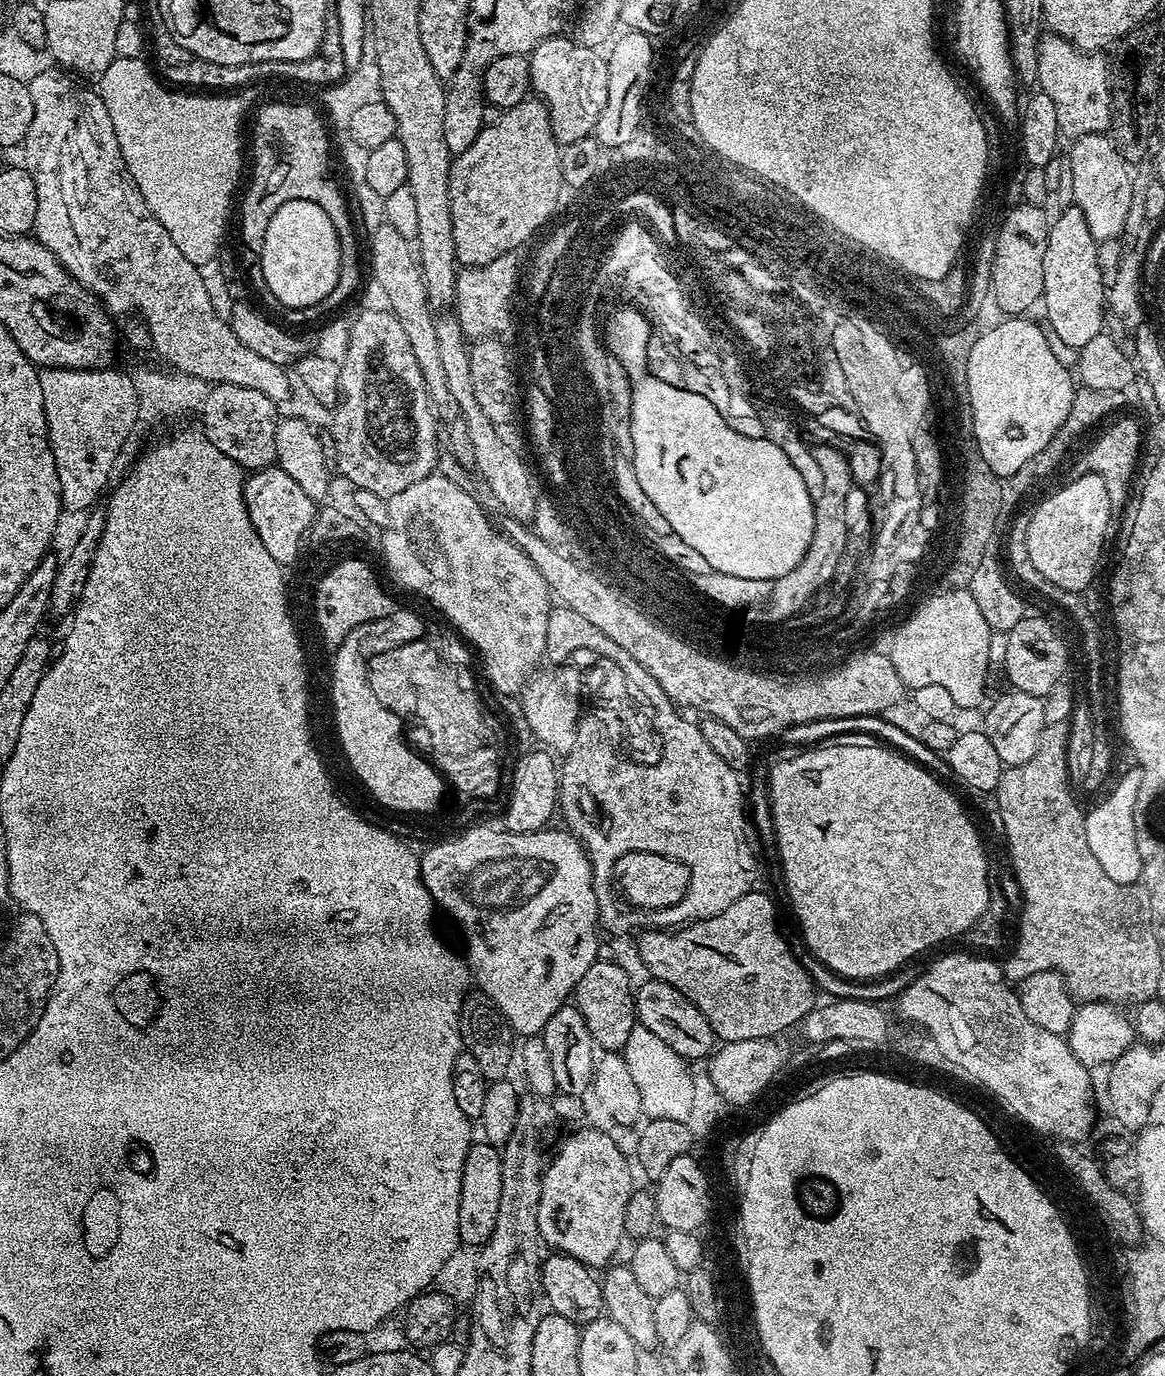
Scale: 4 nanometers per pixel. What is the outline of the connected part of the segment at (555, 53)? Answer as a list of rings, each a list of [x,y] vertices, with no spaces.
[[[567,35],[551,36],[542,42],[530,54],[528,65],[532,75],[531,91],[543,100],[550,114],[550,126],[556,135],[557,144],[563,146],[570,142],[578,142],[582,138],[593,135],[596,123],[602,114],[602,106],[606,106],[606,98],[610,90],[610,74],[607,59],[597,49],[577,44],[575,39]]]

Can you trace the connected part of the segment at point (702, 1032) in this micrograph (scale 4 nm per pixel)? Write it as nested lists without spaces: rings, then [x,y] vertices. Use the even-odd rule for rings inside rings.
[[[651,978],[645,981],[645,984],[641,988],[639,985],[634,992],[638,1024],[662,1038],[667,1046],[684,1057],[686,1061],[694,1062],[700,1059],[703,1061],[717,1047],[718,1037],[712,1031],[710,1022],[704,1017],[702,1010],[698,1010],[698,1006],[694,1006],[694,1002],[690,1002],[690,998],[682,994],[682,990],[674,990],[670,982]]]

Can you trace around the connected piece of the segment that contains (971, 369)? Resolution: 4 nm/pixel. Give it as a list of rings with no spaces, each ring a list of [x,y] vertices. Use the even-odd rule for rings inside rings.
[[[1015,318],[1003,326],[998,326],[997,330],[989,334],[988,337],[972,342],[969,347],[969,358],[966,362],[966,382],[968,384],[966,400],[974,406],[974,434],[979,437],[981,456],[998,477],[1013,476],[1022,466],[1026,466],[1026,462],[1030,462],[1030,458],[1034,458],[1034,454],[1038,454],[1038,450],[1047,448],[1048,443],[1056,437],[1056,432],[1062,426],[1062,422],[1066,422],[1066,414],[1070,414],[1070,406],[1074,395],[1074,387],[1072,388],[1073,373],[1066,366],[1062,366],[1062,362],[1058,362],[1058,358],[1054,358],[1053,351],[1050,350],[1047,341],[1047,331],[1043,327],[1041,328],[1036,324],[1031,324],[1028,318]]]

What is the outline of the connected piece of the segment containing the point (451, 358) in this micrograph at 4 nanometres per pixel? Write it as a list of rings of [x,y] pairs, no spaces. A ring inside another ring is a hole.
[[[442,314],[436,316],[436,329],[438,330],[438,351],[442,358],[442,370],[446,370],[446,392],[456,399],[459,415],[466,418],[470,429],[471,445],[474,446],[475,469],[480,470],[480,476],[488,483],[492,496],[513,516],[513,521],[531,521],[531,516],[538,509],[537,503],[528,500],[527,473],[518,467],[510,450],[503,445],[501,436],[494,430],[490,418],[486,418],[482,406],[478,406],[478,398],[474,398],[475,384],[470,378],[470,352],[466,337],[460,329],[455,315]]]

